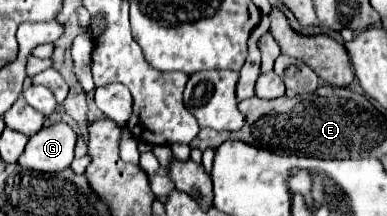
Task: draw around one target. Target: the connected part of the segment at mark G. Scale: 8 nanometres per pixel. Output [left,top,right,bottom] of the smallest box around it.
[19,122,75,172]

